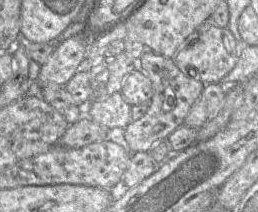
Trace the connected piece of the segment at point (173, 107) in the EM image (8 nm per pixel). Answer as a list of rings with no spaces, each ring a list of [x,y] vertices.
[[[151,50],[142,53],[137,65],[151,80],[153,97],[145,115],[136,121],[131,121],[124,128],[123,144],[131,153],[148,152],[153,145],[166,139],[174,130],[182,126],[205,86],[201,80],[195,80],[183,73],[174,58],[156,54]]]

